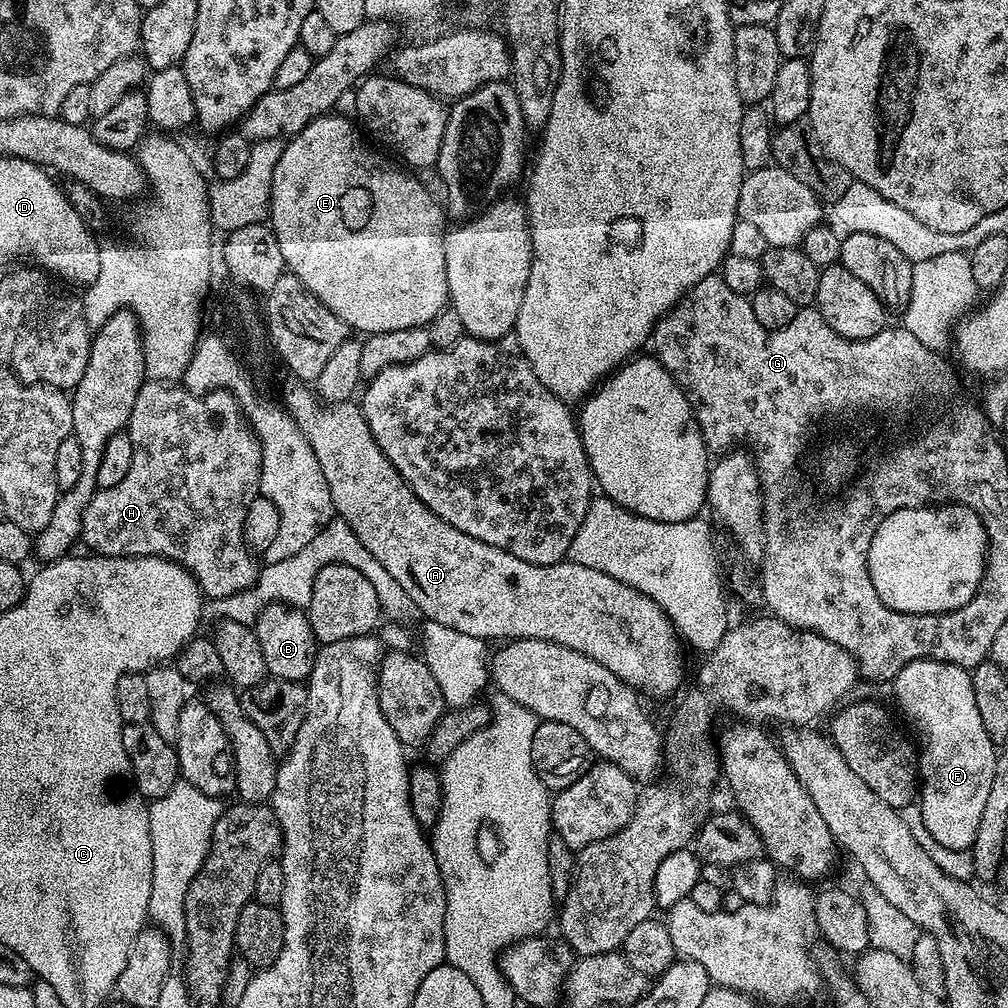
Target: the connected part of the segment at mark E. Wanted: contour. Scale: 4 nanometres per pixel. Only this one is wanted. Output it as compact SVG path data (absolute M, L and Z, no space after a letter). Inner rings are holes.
M325 114L316 120L311 120L297 136L291 137L285 143L282 158L278 158L278 166L274 166L270 223L278 238L278 246L282 246L285 269L291 275L297 276L302 282L302 286L306 286L306 290L310 290L310 294L317 296L343 324L348 325L349 329L356 331L357 328L358 331L364 332L363 334L371 334L390 330L423 328L449 303L448 283L446 282L446 250L444 249L445 209L442 207L441 201L439 204L424 189L422 181L412 177L415 175L411 171L405 170L403 167L395 168L390 161L383 160L375 152L377 149L365 139L361 129L351 119L348 121L346 117L336 115Z

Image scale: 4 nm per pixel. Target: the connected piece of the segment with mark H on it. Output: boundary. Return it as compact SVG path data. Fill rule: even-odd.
M145 379L144 385L138 390L138 398L134 398L134 410L130 410L126 431L134 446L134 458L130 458L130 471L126 473L126 478L122 478L122 482L118 482L118 486L99 489L90 498L86 514L82 514L80 531L80 540L88 547L85 549L98 556L161 556L173 560L176 564L181 564L196 579L201 593L209 601L221 600L230 594L238 594L251 588L260 575L261 565L256 564L257 557L244 541L244 523L246 510L250 510L250 502L254 502L256 497L261 495L262 450L260 438L253 432L253 425L249 417L245 416L235 394L230 391L217 391L206 393L204 396L195 396L175 383Z

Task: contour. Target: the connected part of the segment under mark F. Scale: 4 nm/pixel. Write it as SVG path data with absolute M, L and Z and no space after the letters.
M915 660L896 675L890 688L896 695L896 704L901 714L916 727L920 735L918 803L930 837L952 851L971 849L974 834L978 834L978 821L982 819L982 810L986 807L986 798L990 798L990 782L994 782L994 762L998 751L990 734L986 734L986 726L982 726L982 718L974 702L971 671L937 660Z

